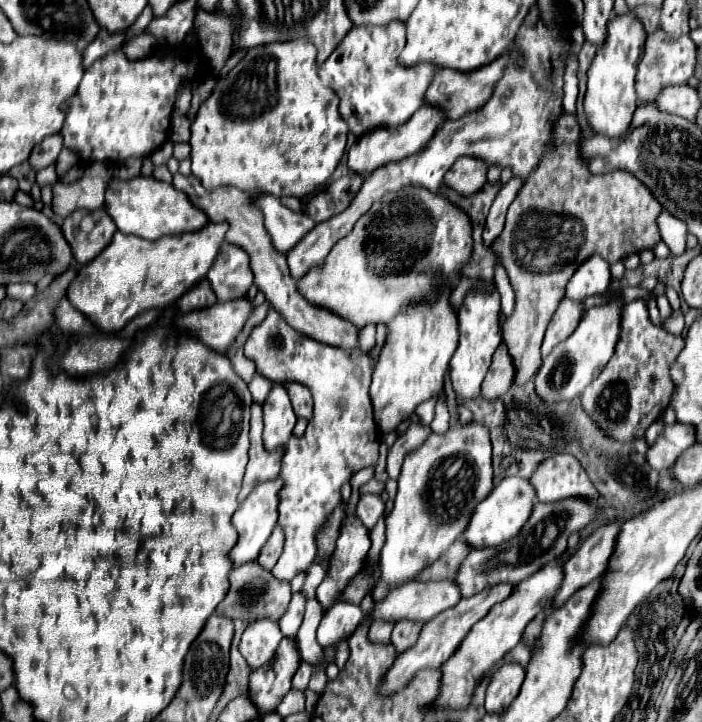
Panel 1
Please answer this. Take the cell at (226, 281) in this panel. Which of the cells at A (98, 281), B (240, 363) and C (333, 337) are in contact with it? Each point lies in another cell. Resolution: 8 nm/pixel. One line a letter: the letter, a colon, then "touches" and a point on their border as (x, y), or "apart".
A: touches (215, 259)
B: apart
C: touches (247, 254)

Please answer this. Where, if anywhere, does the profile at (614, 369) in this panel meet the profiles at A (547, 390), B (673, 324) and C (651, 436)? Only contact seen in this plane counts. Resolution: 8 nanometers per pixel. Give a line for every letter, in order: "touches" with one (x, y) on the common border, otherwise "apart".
A: touches (611, 355)
B: touches (669, 332)
C: touches (650, 425)

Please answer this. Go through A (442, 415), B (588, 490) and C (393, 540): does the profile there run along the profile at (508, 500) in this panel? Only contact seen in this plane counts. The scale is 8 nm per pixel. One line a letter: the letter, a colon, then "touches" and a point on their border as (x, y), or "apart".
A: apart
B: touches (533, 488)
C: touches (474, 511)

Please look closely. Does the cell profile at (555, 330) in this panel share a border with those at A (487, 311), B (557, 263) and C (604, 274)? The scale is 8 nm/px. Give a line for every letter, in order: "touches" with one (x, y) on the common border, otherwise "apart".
A: apart
B: touches (546, 327)
C: touches (573, 300)

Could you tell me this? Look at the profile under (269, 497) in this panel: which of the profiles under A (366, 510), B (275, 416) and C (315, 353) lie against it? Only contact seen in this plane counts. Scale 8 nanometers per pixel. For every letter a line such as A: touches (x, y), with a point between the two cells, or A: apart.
A: apart
B: apart
C: touches (278, 499)

